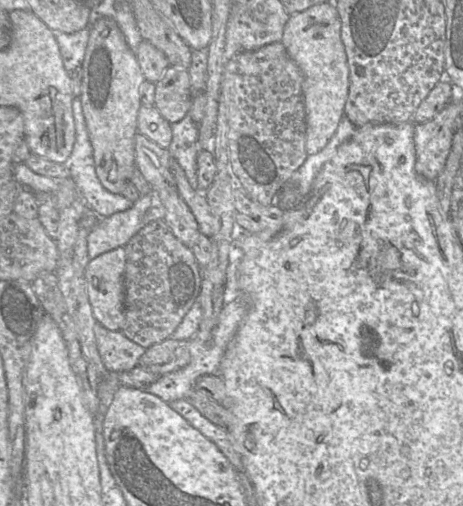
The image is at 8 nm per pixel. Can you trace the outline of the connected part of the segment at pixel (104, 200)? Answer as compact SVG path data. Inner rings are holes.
M74 98L72 102L72 111L75 124L75 143L71 155L67 159L65 166L69 170L70 178L74 181L81 197L87 206L99 217L107 217L114 213L125 211L132 207L134 202L125 198L121 194L113 194L107 191L100 183L96 171L93 157L93 147L90 142L88 130L86 127L82 104L79 98Z

